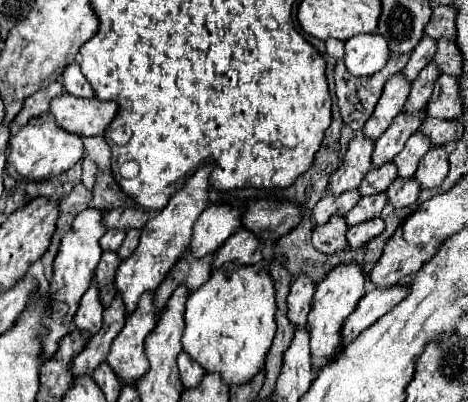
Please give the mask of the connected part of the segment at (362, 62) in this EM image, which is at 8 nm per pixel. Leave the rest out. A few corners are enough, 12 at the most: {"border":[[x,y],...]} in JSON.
{"border":[[378,33],[344,43],[344,65],[354,77],[370,77],[388,57]]}

